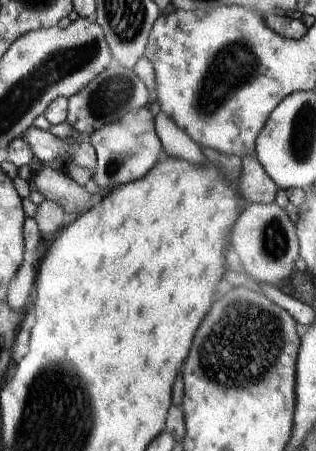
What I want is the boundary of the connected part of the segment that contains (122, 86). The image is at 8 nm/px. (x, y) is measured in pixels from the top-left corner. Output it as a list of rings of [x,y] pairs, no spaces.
[[[114,59],[108,69],[100,72],[88,86],[68,99],[66,122],[80,135],[88,137],[104,126],[118,122],[130,110],[149,106],[148,100],[150,100],[150,92],[148,92],[146,84],[136,77],[133,69],[124,68],[122,64],[118,63],[118,60]]]

